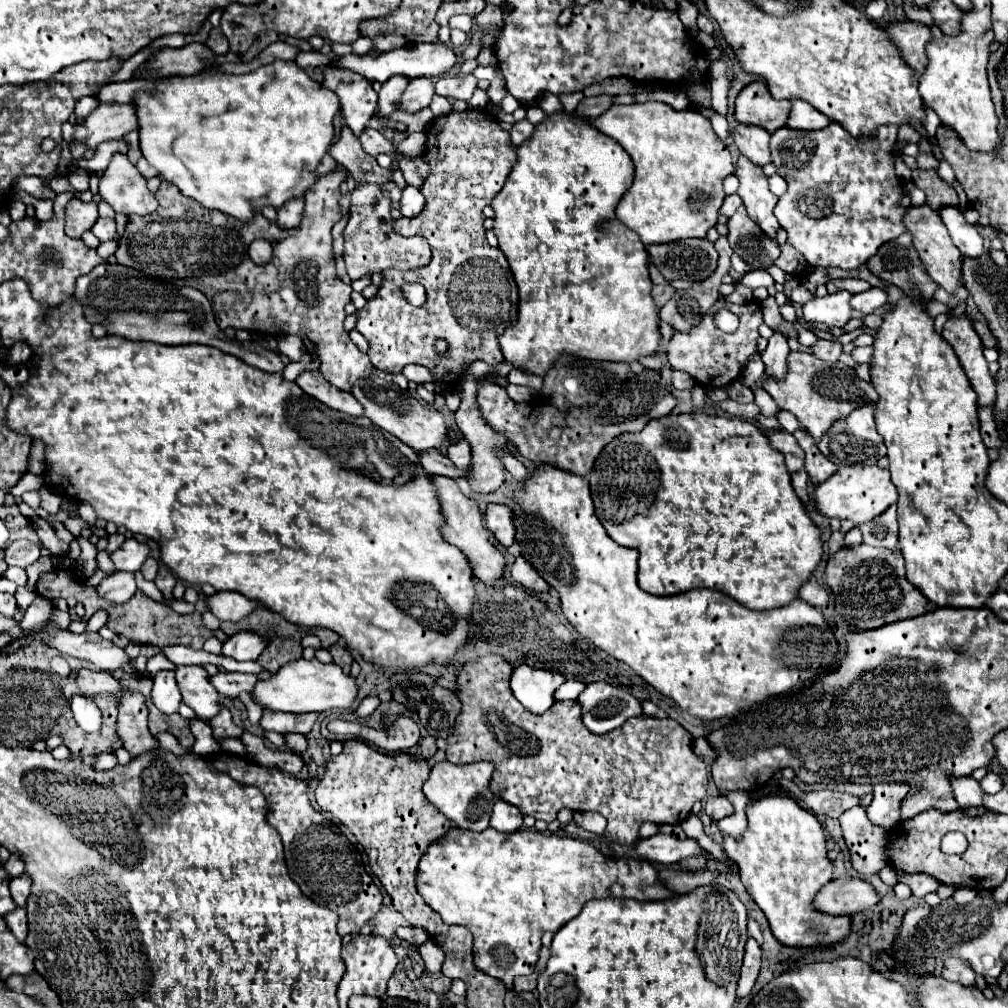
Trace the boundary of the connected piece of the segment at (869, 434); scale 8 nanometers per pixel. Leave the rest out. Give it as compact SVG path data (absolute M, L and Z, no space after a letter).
M862 406L860 410L854 410L844 422L836 422L836 426L832 426L832 430L828 430L828 434L824 434L824 438L818 442L818 448L836 466L876 464L882 456L886 456L886 446L876 432L872 406Z

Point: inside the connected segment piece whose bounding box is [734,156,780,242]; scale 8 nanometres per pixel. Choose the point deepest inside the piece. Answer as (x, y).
(759, 201)

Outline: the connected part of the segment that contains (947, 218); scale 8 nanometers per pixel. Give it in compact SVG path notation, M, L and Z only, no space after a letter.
M948 206L948 210L940 212L942 222L946 224L954 246L962 252L962 256L966 258L980 258L982 254L986 254L986 248L982 246L982 236L978 234L976 226L970 226L966 222L966 218L962 216L960 210L952 210Z

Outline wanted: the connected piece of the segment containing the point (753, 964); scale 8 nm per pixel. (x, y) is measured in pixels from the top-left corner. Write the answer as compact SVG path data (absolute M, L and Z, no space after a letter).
M748 938L746 942L746 954L744 954L744 964L742 964L742 974L738 980L738 996L746 996L760 972L760 958L762 958L762 950L760 944L754 938Z

